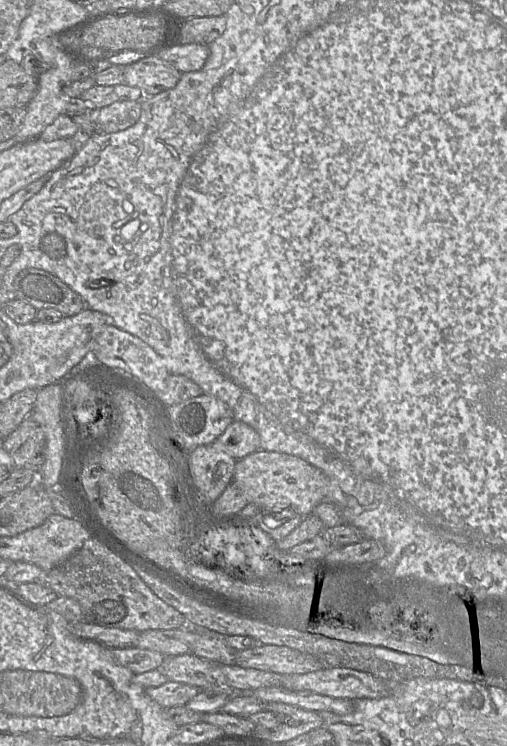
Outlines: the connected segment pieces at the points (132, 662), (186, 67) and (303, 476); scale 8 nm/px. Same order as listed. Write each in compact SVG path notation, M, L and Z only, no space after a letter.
M138 647L108 650L111 651L112 660L128 668L135 675L158 669L166 658L160 652Z
M168 44L156 54L181 73L199 71L209 57L209 46L205 44Z
M263 449L236 461L233 482L238 484L248 503L259 505L275 520L282 519L286 514L293 514L293 517L308 516L316 505L326 499L328 490L326 476L307 461Z

